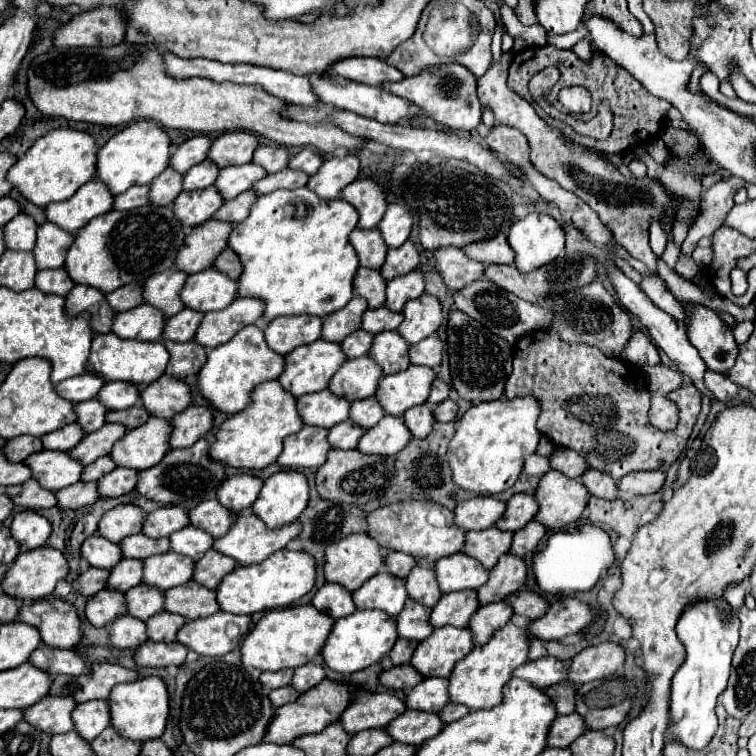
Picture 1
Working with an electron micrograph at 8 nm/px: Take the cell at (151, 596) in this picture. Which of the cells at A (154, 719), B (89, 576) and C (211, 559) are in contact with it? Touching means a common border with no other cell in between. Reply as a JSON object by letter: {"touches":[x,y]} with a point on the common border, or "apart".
{"A":"apart","B":"apart","C":"apart"}

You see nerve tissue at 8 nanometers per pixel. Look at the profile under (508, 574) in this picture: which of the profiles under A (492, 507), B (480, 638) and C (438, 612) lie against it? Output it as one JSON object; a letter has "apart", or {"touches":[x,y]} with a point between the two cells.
{"A":"apart","B":{"touches":[492,602]},"C":{"touches":[478,598]}}

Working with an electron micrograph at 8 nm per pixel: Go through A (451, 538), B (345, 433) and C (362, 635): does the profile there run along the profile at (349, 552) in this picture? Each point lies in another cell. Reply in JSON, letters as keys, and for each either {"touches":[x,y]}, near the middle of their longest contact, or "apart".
{"A":{"touches":[376,540]},"B":"apart","C":"apart"}

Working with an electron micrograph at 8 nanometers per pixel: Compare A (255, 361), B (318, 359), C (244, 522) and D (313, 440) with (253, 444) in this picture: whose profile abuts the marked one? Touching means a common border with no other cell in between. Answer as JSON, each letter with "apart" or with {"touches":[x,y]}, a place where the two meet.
{"A":{"touches":[252,392]},"B":{"touches":[286,389]},"C":"apart","D":{"touches":[288,436]}}

